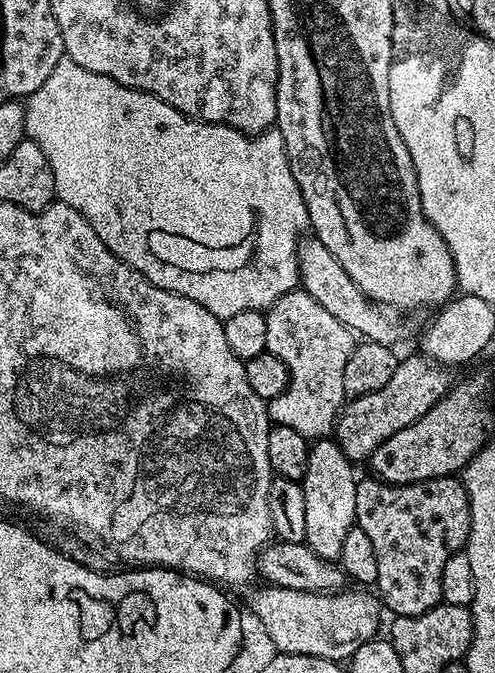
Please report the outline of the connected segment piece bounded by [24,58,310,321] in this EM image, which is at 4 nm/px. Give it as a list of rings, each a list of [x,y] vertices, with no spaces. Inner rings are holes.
[[[67,58],[60,60],[50,73],[50,78],[46,78],[46,82],[42,82],[42,86],[38,86],[38,90],[27,97],[24,109],[27,139],[35,142],[44,151],[50,162],[50,170],[54,170],[56,200],[78,210],[78,214],[82,214],[82,218],[86,218],[86,222],[94,226],[94,234],[98,234],[98,238],[106,242],[108,249],[122,263],[130,265],[135,272],[145,276],[154,286],[170,290],[182,298],[190,298],[198,302],[198,306],[206,306],[210,314],[226,321],[234,314],[242,314],[242,310],[267,310],[274,301],[282,298],[282,294],[291,292],[300,284],[296,250],[310,228],[308,211],[302,198],[302,190],[298,190],[298,182],[294,182],[294,174],[290,170],[284,139],[275,126],[267,132],[249,134],[225,124],[191,120],[186,114],[174,110],[174,106],[162,102],[162,98],[122,86],[114,82],[114,78],[94,74],[94,70],[86,70]]]

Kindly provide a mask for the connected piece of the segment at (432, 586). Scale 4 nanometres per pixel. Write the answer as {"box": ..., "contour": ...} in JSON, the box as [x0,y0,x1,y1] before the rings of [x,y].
{"box":[355,475,472,616],"contour":[[[455,475],[413,484],[385,484],[379,478],[361,479],[356,486],[355,527],[365,531],[378,558],[378,578],[374,588],[383,607],[396,616],[417,616],[441,603],[442,566],[446,558],[467,545],[472,511],[463,479]]]}

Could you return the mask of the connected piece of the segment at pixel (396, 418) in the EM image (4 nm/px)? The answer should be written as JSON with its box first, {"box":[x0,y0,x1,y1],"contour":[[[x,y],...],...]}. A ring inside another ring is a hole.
{"box":[334,354,454,462],"contour":[[[415,354],[399,361],[394,370],[390,382],[382,386],[382,390],[374,390],[374,394],[362,394],[353,396],[344,404],[339,411],[334,427],[334,439],[336,445],[344,451],[346,458],[353,462],[359,460],[367,461],[393,434],[398,430],[406,430],[426,410],[430,410],[445,394],[447,394],[454,383],[453,369],[446,364],[439,364],[426,355]]]}

